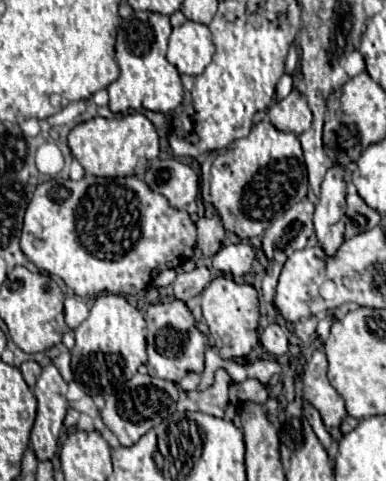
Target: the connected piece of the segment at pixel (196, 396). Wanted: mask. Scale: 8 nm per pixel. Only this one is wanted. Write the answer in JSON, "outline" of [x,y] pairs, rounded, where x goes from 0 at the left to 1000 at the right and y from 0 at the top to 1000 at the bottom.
{"outline":[[[580,767],[560,771],[560,788],[554,800],[544,800],[528,813],[492,813],[487,821],[513,838],[523,859],[544,859],[554,867],[580,867],[580,854],[596,838],[591,830],[591,775]]]}

